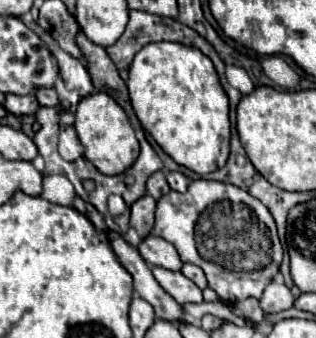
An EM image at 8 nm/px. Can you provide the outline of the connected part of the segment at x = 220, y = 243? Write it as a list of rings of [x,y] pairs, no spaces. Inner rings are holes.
[[[194,180],[186,194],[172,190],[162,196],[156,206],[152,234],[172,242],[182,262],[200,266],[208,278],[208,286],[226,304],[246,298],[260,300],[266,284],[278,274],[284,254],[270,210],[246,190],[224,182]]]

